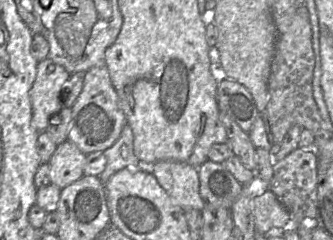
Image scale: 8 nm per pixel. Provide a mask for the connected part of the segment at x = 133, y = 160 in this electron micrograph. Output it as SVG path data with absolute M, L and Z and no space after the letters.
M126 123L117 141L108 149L102 152L106 157L106 166L103 172L98 176L103 184L117 171L127 169L146 169L150 166L145 166L134 154L133 151L133 133L130 126Z

